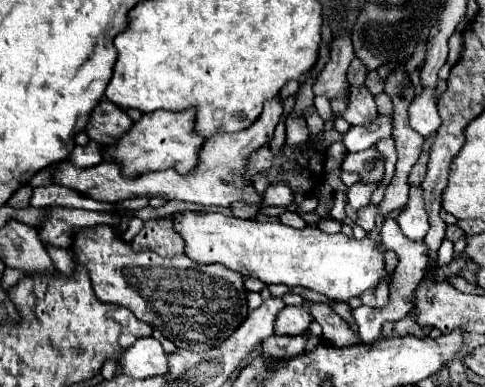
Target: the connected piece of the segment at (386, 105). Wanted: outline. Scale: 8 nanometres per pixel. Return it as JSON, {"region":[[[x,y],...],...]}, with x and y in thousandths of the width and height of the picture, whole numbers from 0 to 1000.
{"region":[[[796,238],[779,243],[771,258],[775,258],[775,274],[779,274],[779,295],[784,300],[804,300],[808,295],[808,258],[804,258],[804,248]]]}

